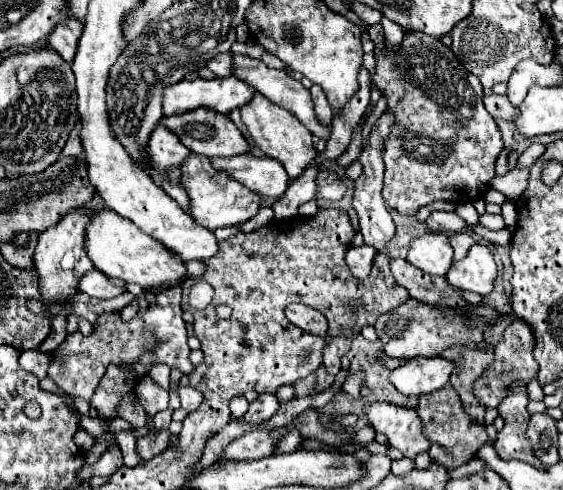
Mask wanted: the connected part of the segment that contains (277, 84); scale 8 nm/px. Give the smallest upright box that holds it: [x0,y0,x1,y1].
[234,54,332,142]

